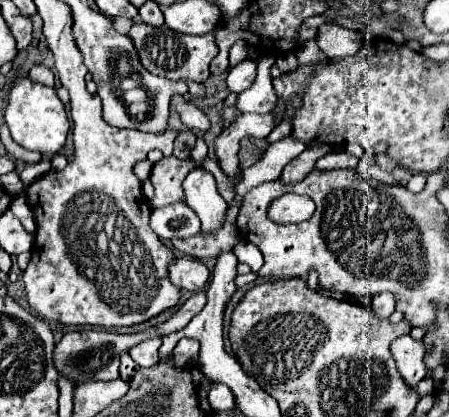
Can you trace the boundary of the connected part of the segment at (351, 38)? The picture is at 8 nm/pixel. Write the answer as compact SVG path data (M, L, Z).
M322 24L316 32L316 44L328 58L352 56L364 42L366 36L362 32L338 24Z

